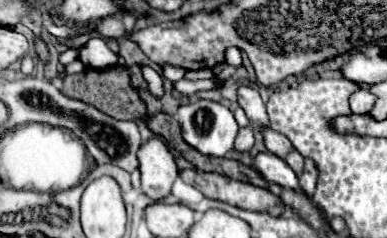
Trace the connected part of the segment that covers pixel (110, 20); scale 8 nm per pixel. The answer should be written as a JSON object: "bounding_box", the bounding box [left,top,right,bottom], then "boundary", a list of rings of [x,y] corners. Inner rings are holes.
{"bounding_box":[97,16,125,38],"boundary":[[[107,16],[103,18],[101,26],[97,28],[99,36],[103,38],[123,38],[125,36],[125,28],[123,28],[123,22],[117,18],[117,16]]]}

